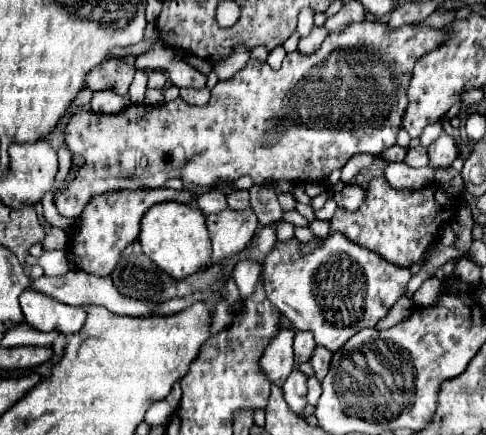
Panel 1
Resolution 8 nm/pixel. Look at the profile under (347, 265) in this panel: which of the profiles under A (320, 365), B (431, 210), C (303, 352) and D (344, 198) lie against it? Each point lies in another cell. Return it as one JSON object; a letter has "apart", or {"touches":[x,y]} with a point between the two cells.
{"A":{"touches":[325,347]},"B":{"touches":[369,249]},"C":{"touches":[311,333]},"D":"apart"}

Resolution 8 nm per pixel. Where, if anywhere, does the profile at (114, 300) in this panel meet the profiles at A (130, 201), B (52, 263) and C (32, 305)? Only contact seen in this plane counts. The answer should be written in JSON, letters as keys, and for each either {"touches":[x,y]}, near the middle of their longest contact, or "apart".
{"A":{"touches":[90,273]},"B":{"touches":[58,275]},"C":{"touches":[55,298]}}

